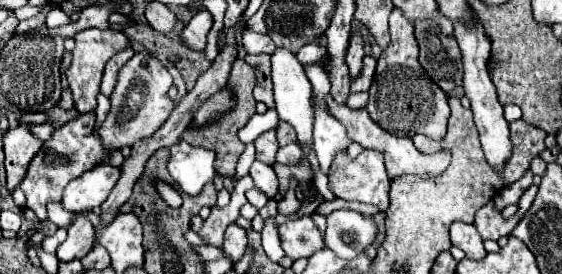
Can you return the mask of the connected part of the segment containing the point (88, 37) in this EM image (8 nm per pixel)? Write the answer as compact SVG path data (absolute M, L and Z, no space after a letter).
M82 30L74 36L74 40L76 40L76 48L72 50L72 64L66 70L66 78L72 90L74 108L78 110L78 114L86 114L92 108L96 108L96 94L108 58L120 52L122 48L130 46L130 42L122 32L114 32L114 30Z

